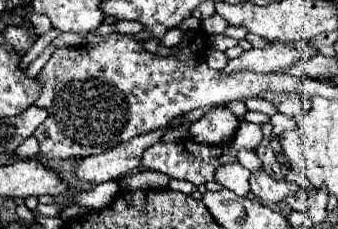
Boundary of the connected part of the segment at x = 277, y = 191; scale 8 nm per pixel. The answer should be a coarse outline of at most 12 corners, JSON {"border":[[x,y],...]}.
{"border":[[265,170],[251,172],[251,192],[265,204],[283,202],[295,192]]}

